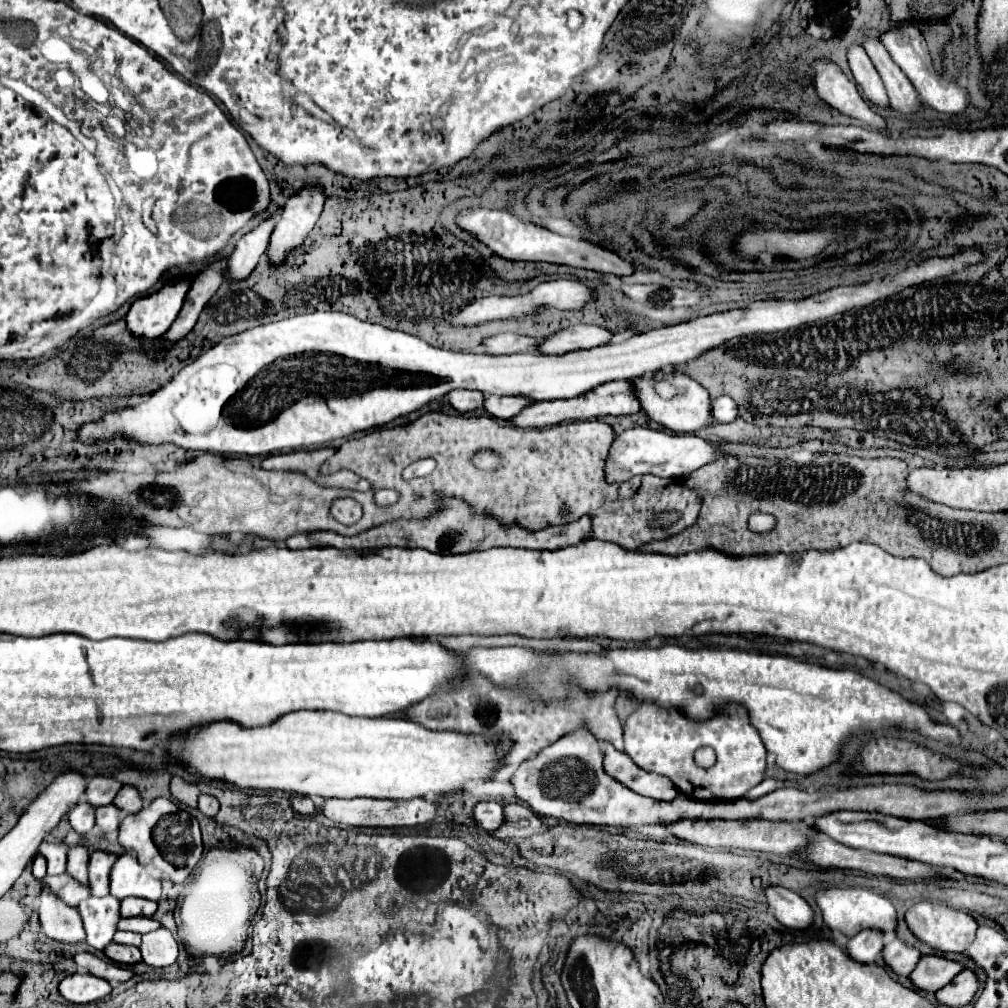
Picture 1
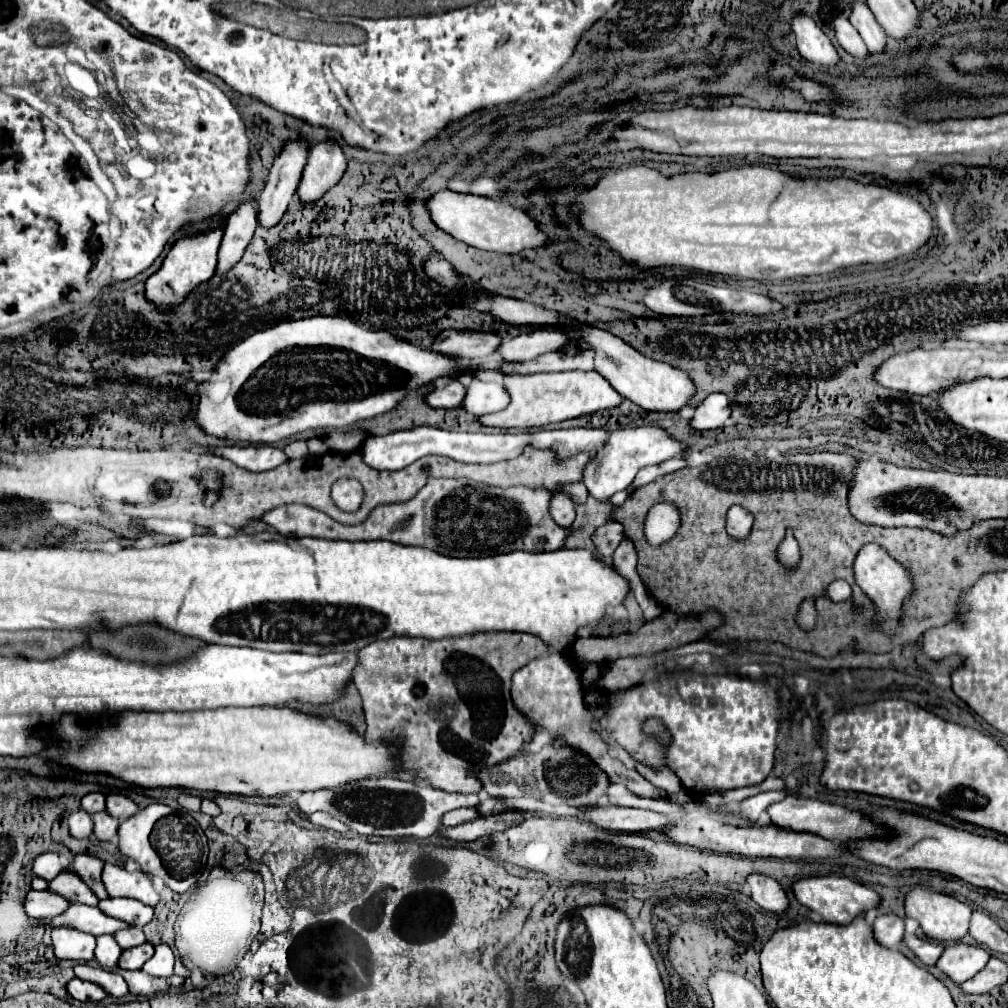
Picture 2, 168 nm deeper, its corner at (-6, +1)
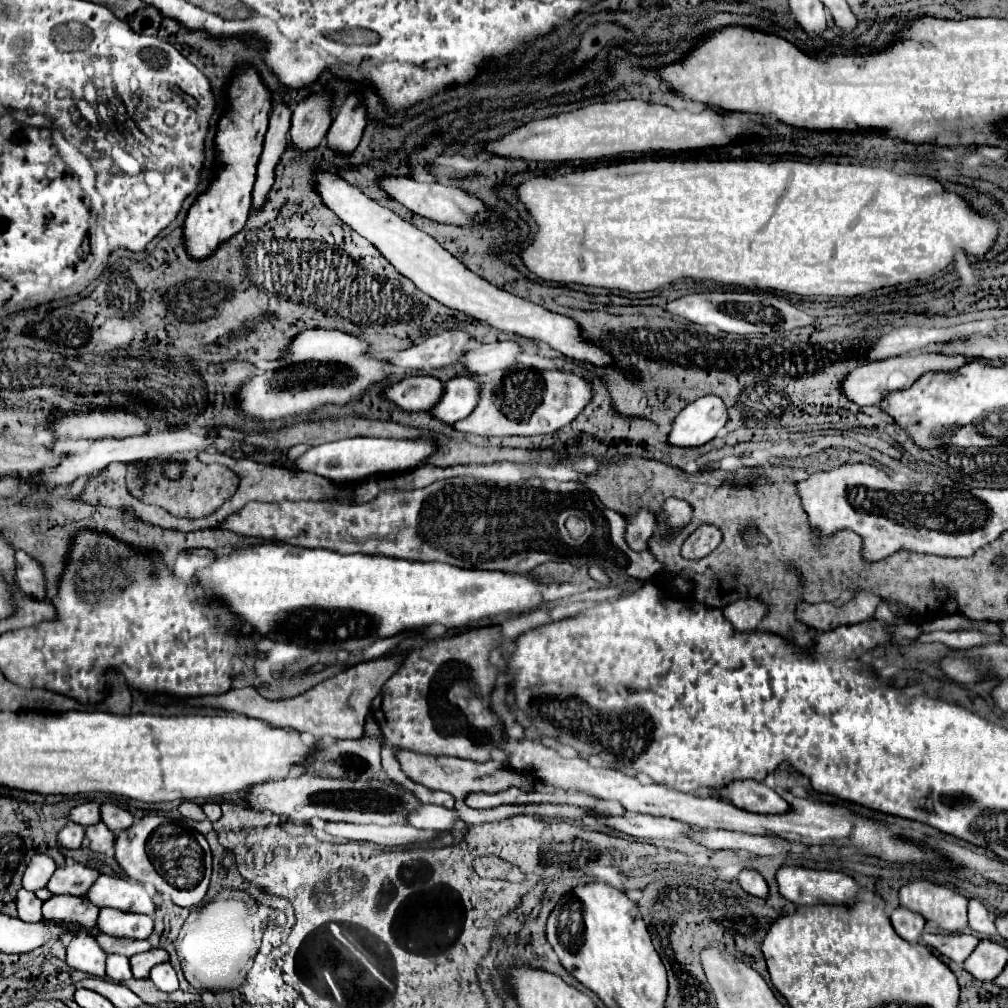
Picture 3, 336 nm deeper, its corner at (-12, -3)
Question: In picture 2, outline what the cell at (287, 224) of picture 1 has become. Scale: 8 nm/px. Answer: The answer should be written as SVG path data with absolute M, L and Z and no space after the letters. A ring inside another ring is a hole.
M334 140L318 142L310 148L310 156L302 174L298 194L304 202L318 200L328 188L338 184L346 170L346 156Z

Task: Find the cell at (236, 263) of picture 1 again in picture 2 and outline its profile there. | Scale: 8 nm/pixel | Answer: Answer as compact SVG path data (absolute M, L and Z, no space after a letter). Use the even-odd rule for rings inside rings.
M296 138L288 140L280 154L274 158L266 186L258 198L260 224L276 224L276 220L280 220L280 216L286 212L292 194L300 184L308 152L308 140Z

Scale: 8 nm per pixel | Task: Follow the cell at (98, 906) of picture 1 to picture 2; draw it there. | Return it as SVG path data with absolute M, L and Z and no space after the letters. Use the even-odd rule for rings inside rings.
M98 936L96 938L96 960L100 966L110 968L118 964L118 958L122 954L122 948L116 944L116 940L112 940L112 936Z

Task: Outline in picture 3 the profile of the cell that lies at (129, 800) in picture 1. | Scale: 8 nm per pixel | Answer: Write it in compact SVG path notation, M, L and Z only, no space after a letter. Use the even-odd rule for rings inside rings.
M104 804L100 808L100 814L102 814L102 822L112 830L112 832L120 832L120 830L126 830L132 826L134 822L134 816L128 812L128 810L122 810L114 804Z

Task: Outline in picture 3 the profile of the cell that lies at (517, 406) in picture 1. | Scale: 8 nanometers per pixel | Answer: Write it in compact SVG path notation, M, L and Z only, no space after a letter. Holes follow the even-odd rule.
M458 376L444 384L442 400L430 410L432 416L446 424L454 424L470 416L470 410L478 404L478 394L482 384L476 382L472 376Z

